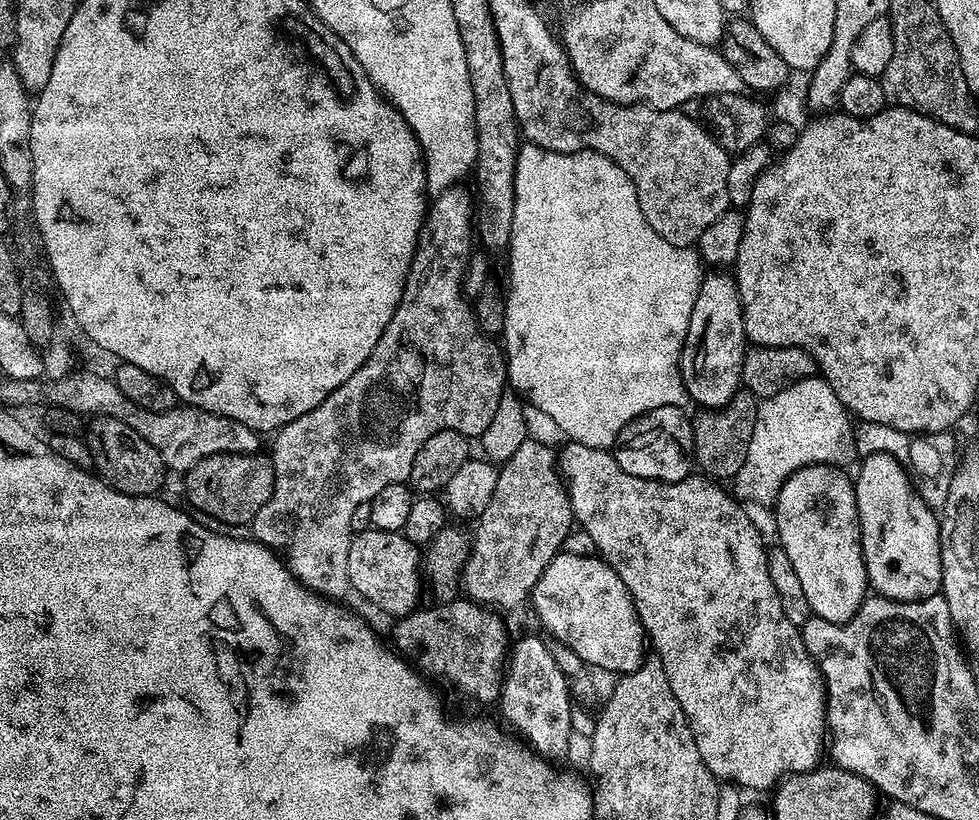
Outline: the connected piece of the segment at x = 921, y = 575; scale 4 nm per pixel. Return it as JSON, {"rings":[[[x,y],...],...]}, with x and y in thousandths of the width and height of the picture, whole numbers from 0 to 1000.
{"rings":[[[903,552],[882,557],[878,577],[873,577],[874,621],[878,635],[878,670],[887,701],[888,718],[907,732],[944,732],[960,722],[962,685],[960,684],[960,635],[957,626],[934,599],[922,570]]]}

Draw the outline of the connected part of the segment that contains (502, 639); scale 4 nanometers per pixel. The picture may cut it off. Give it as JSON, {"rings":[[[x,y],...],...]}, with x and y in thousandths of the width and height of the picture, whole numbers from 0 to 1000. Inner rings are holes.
{"rings":[[[458,729],[453,734],[445,734],[442,741],[433,741],[434,739],[426,740],[424,746],[418,746],[415,751],[410,751],[403,757],[404,767],[400,771],[399,784],[402,787],[403,794],[408,799],[412,800],[414,805],[420,807],[434,826],[442,827],[441,824],[446,824],[449,829],[459,829],[468,843],[474,849],[483,849],[486,854],[503,854],[506,855],[511,848],[511,835],[513,833],[513,821],[517,813],[517,801],[521,794],[521,779],[515,772],[515,761],[510,756],[508,748],[504,743],[493,738],[488,737],[484,732],[477,729]]]}

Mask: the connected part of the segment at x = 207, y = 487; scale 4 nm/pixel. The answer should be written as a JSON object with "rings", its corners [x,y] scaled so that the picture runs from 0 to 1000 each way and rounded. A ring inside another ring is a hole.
{"rings":[[[232,551],[206,559],[194,574],[187,577],[192,610],[212,629],[229,639],[252,640],[272,617],[280,598],[280,573],[273,555],[255,551]]]}

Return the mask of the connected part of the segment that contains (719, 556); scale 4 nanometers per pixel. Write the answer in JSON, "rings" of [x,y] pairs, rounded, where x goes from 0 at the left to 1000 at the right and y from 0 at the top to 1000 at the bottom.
{"rings":[[[587,539],[577,540],[576,548],[570,551],[570,574],[573,587],[578,588],[582,629],[597,643],[599,652],[605,657],[608,672],[614,683],[621,688],[635,705],[639,720],[646,727],[650,748],[654,751],[654,762],[658,766],[664,790],[669,804],[680,817],[680,827],[684,832],[684,841],[688,841],[688,851],[693,851],[693,861],[703,877],[705,890],[709,895],[709,905],[713,910],[713,920],[717,920],[717,929],[721,929],[727,945],[735,954],[747,954],[760,961],[790,962],[803,946],[810,941],[828,941],[839,930],[838,921],[844,917],[844,879],[842,876],[842,829],[834,809],[827,802],[817,776],[817,766],[808,761],[799,749],[799,737],[791,720],[791,710],[784,695],[784,679],[781,665],[776,665],[776,654],[764,629],[755,620],[747,604],[739,600],[734,589],[711,578],[704,578],[700,585],[687,590],[673,590],[670,585],[648,583],[648,578],[639,578],[635,568],[625,557],[620,546],[594,544]]]}

